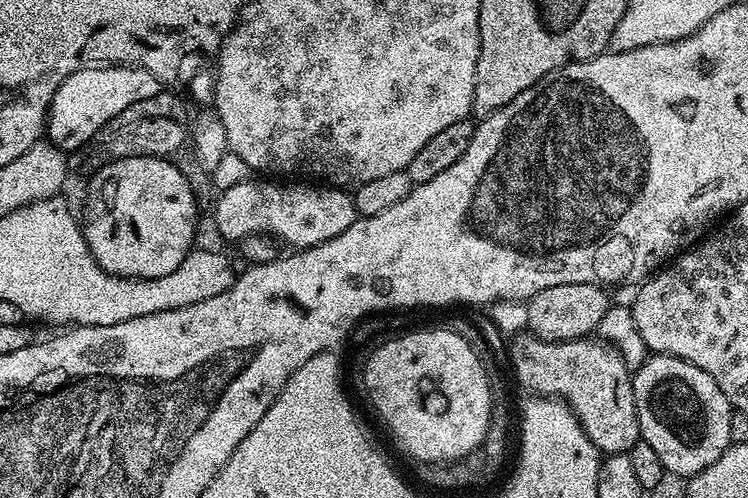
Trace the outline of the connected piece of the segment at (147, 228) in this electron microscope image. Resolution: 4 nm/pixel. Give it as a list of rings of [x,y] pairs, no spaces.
[[[135,156],[134,158],[115,160],[99,168],[87,181],[87,184],[88,201],[84,204],[82,231],[84,241],[88,244],[87,252],[96,259],[98,266],[102,266],[104,272],[108,272],[112,276],[127,276],[129,280],[149,280],[150,278],[162,278],[162,274],[171,274],[174,270],[178,270],[179,264],[182,263],[182,258],[186,258],[193,247],[192,239],[196,236],[196,211],[198,211],[198,205],[196,196],[190,190],[186,178],[169,160],[163,160],[157,156]]]

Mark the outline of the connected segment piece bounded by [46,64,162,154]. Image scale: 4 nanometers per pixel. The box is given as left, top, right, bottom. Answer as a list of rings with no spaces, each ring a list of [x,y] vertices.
[[[112,64],[111,66],[93,66],[83,68],[66,82],[58,86],[52,104],[48,107],[46,136],[57,148],[65,153],[83,149],[126,106],[134,106],[134,102],[142,102],[142,98],[154,98],[162,90],[162,81],[150,70],[134,68],[130,64]]]

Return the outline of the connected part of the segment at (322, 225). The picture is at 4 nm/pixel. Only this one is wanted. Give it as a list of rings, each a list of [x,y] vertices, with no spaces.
[[[248,178],[221,191],[215,201],[217,230],[233,242],[239,242],[248,236],[270,235],[281,243],[284,241],[292,245],[290,247],[293,249],[303,250],[337,237],[357,219],[355,201],[347,191],[325,184],[317,186],[310,182],[292,183],[268,178]]]

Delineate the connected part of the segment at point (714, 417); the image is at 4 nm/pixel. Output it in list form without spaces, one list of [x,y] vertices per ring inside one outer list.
[[[652,354],[631,373],[640,435],[662,458],[665,473],[697,476],[728,449],[732,403],[718,390],[718,382],[677,356]]]

